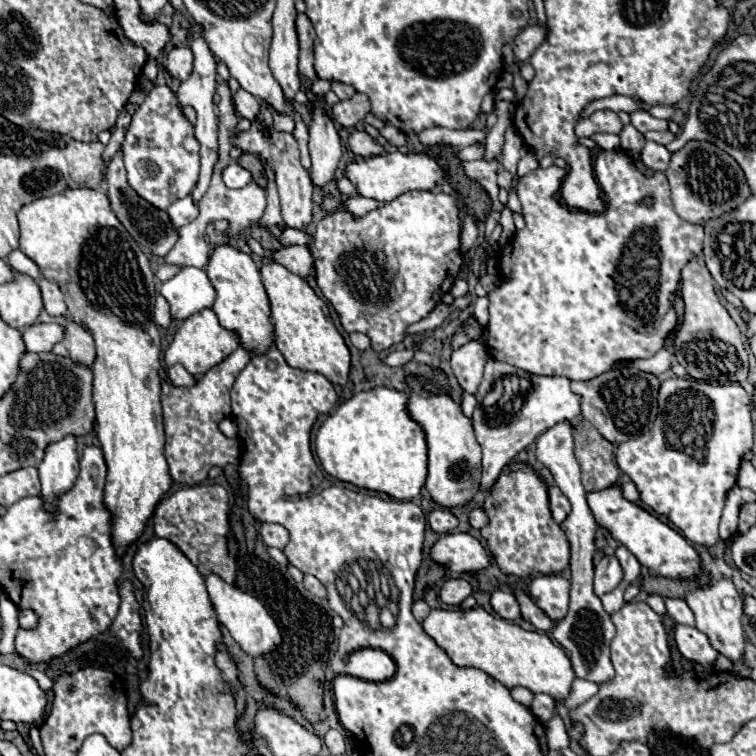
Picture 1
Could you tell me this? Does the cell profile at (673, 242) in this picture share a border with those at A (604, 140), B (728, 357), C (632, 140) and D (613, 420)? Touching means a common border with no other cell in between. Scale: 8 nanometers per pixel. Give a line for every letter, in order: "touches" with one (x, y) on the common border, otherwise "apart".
A: touches (608, 150)
B: touches (682, 269)
C: touches (626, 154)
D: touches (601, 373)

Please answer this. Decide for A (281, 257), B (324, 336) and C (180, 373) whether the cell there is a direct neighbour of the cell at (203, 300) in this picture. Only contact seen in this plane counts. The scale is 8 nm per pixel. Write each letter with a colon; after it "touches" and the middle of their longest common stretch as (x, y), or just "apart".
A: apart
B: apart
C: apart

